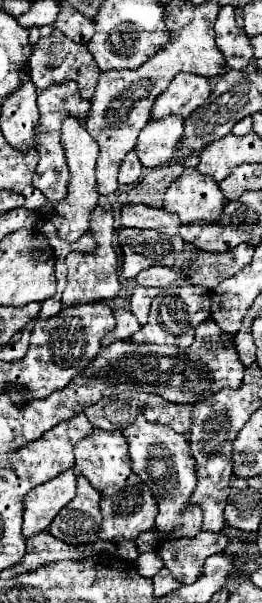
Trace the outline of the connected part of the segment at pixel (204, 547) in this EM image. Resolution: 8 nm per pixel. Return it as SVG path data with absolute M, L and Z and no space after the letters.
M198 532L194 538L178 538L160 544L160 556L172 576L182 584L194 584L202 572L204 560L226 550L228 540L222 532Z

